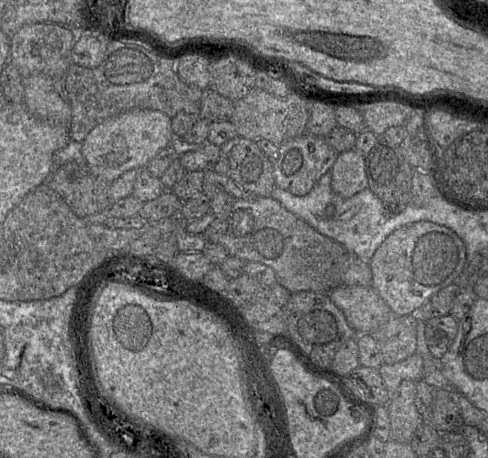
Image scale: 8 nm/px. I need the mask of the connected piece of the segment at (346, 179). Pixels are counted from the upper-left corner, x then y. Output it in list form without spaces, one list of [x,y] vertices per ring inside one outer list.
[[[356,149],[339,153],[330,172],[332,189],[343,198],[350,198],[368,187],[365,157]]]

